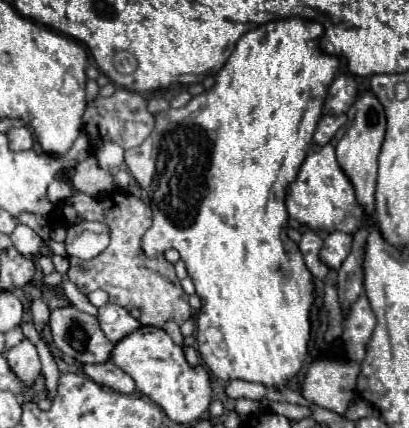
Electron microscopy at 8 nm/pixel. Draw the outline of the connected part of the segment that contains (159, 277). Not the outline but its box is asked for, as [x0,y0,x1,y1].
[51,187,193,327]

